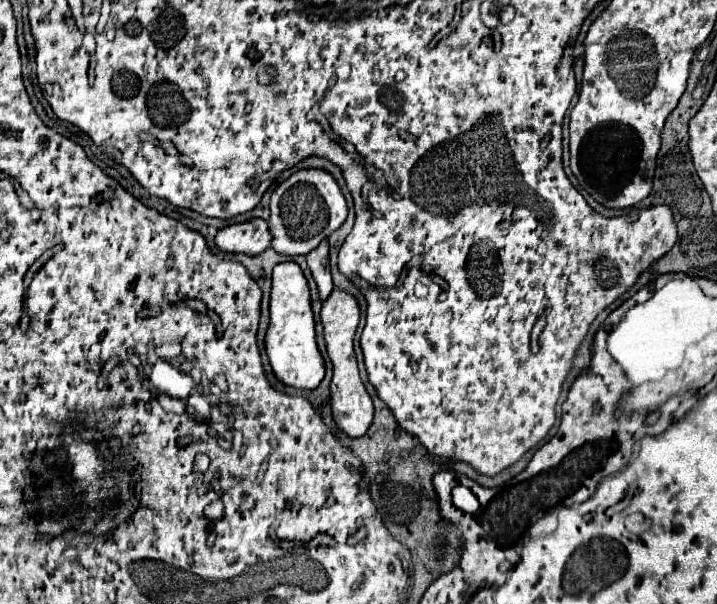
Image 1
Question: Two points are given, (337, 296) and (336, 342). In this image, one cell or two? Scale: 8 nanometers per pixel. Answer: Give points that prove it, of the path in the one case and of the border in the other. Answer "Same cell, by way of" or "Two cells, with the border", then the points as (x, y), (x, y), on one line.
Same cell, by way of (340, 319)

